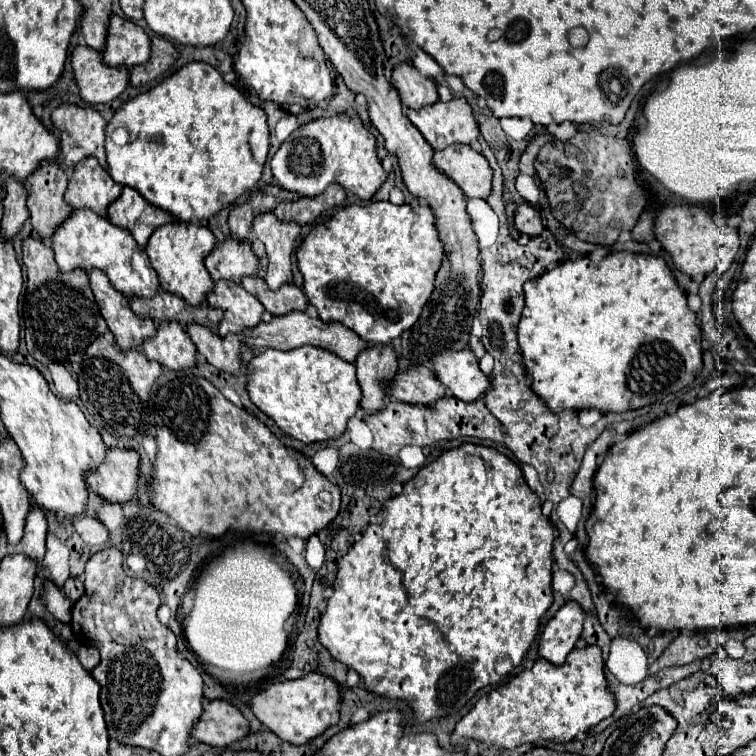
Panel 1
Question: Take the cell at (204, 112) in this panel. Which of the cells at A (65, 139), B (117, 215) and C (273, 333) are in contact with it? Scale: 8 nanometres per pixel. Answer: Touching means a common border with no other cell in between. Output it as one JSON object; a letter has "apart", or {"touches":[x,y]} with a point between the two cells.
{"A":{"touches":[104,145]},"B":{"touches":[140,194]},"C":"apart"}

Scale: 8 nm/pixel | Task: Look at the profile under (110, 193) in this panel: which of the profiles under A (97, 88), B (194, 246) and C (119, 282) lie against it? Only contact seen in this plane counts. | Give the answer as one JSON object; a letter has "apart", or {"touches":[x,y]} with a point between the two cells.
{"A":"apart","B":"apart","C":{"touches":[92,210]}}

